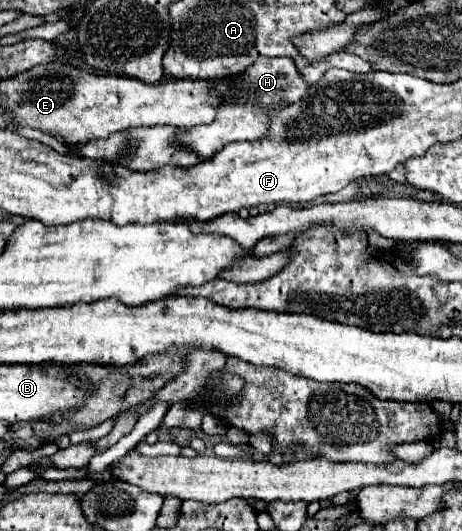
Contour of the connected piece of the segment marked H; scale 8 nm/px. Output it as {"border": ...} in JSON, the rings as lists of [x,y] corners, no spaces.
{"border":[[[257,58],[255,64],[245,68],[239,74],[227,76],[225,84],[219,80],[219,108],[217,116],[209,126],[195,126],[191,130],[179,132],[179,144],[193,150],[199,156],[199,162],[211,160],[225,144],[237,140],[259,140],[269,130],[271,114],[281,112],[291,102],[297,102],[309,96],[309,84],[303,74],[297,70],[291,58]]]}

